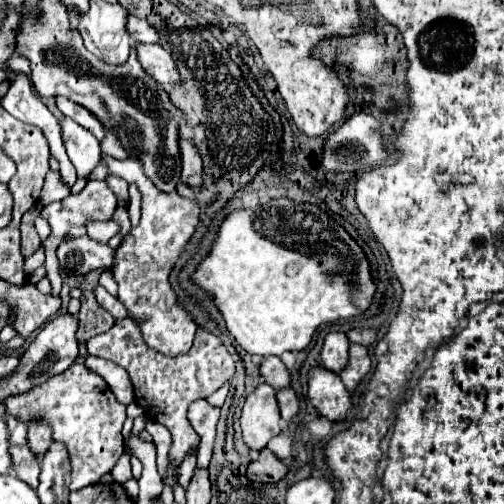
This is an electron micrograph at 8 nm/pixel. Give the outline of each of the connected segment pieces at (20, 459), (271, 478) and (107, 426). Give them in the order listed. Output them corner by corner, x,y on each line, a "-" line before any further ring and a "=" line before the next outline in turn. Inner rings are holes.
29,446
11,447
9,449
13,461
17,461
17,478
29,484
31,488
37,488
39,478
39,460
33,458
29,452
-
16,457
16,459
15,459
=
263,448
259,452
259,458
253,460
249,466
247,466
247,478
251,482
259,482
259,484
273,484
273,482
279,482
285,474
289,472
289,468
277,460
271,450
=
73,362
63,374
51,376
47,382
43,382
39,386
33,386
27,392
9,396
9,400
5,402
5,410
7,410
7,414
13,414
17,420
23,420
23,422
31,422
31,420
49,422
49,426
53,428
53,440
63,442
67,452
69,452
69,464
71,464
69,490
81,490
83,486
99,482
103,474
111,472
111,468
115,466
115,462
123,454
121,428
123,428
125,418
127,418
125,416
125,406
117,402
117,398
113,396
113,392
105,384
105,380
101,376
97,376
95,372
87,370
85,364

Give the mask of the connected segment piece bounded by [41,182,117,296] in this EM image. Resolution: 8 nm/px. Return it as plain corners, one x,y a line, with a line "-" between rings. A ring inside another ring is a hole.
87,182
87,186
79,192
79,194
71,194
67,196
65,200
61,202
53,202
53,204
47,204
43,206
41,214
47,216
47,222
51,226
51,234
49,238
43,242
43,248
45,248
46,260
45,268
47,270
46,277
51,283
51,296
59,296
62,287
62,279
60,276
60,266
56,256
57,246
63,242
63,238
67,238
67,232
73,228
73,226
87,226
89,222
97,222
97,220
109,220
113,216
113,210
117,206
117,198
115,194
109,190
109,186
105,182

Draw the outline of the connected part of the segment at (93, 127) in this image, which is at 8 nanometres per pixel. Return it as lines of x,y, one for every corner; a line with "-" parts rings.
57,96
57,106
59,106
59,110
65,116
73,118
77,124
81,124
89,132
93,132
97,140
103,140
105,138
105,126
103,126
103,122
91,110
87,110
85,106
81,106
81,104
65,98
65,96

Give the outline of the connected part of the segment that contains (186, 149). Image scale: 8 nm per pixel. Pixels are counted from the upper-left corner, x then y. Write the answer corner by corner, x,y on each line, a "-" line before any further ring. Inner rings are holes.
179,138
179,150
181,150
181,162
183,162
181,180
191,188
199,188
203,182
203,166
195,144
191,144
185,138

